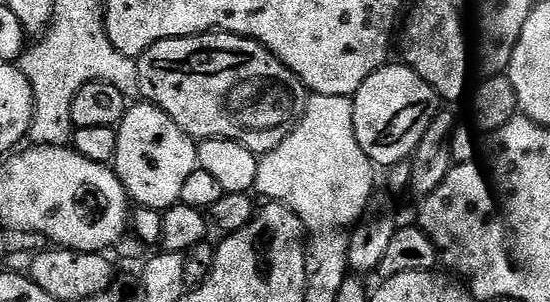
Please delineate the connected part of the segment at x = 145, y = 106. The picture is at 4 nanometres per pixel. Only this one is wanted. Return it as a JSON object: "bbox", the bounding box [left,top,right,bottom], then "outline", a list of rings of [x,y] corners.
{"bbox":[113,100,199,210],"outline":[[[143,100],[138,104],[128,105],[127,114],[120,120],[117,127],[117,148],[113,159],[113,169],[125,188],[128,199],[135,206],[148,206],[154,210],[167,210],[171,206],[180,205],[181,187],[185,180],[199,165],[199,152],[196,139],[187,135],[161,108],[152,106]]]}

